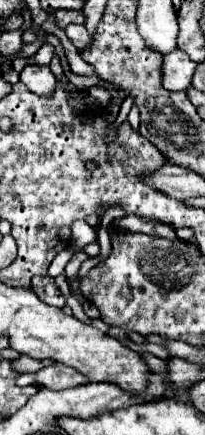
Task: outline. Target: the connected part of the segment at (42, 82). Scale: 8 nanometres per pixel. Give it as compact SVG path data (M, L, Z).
M27 65L21 71L21 81L39 95L51 95L55 91L55 75L51 73L49 67L41 67L41 65Z

